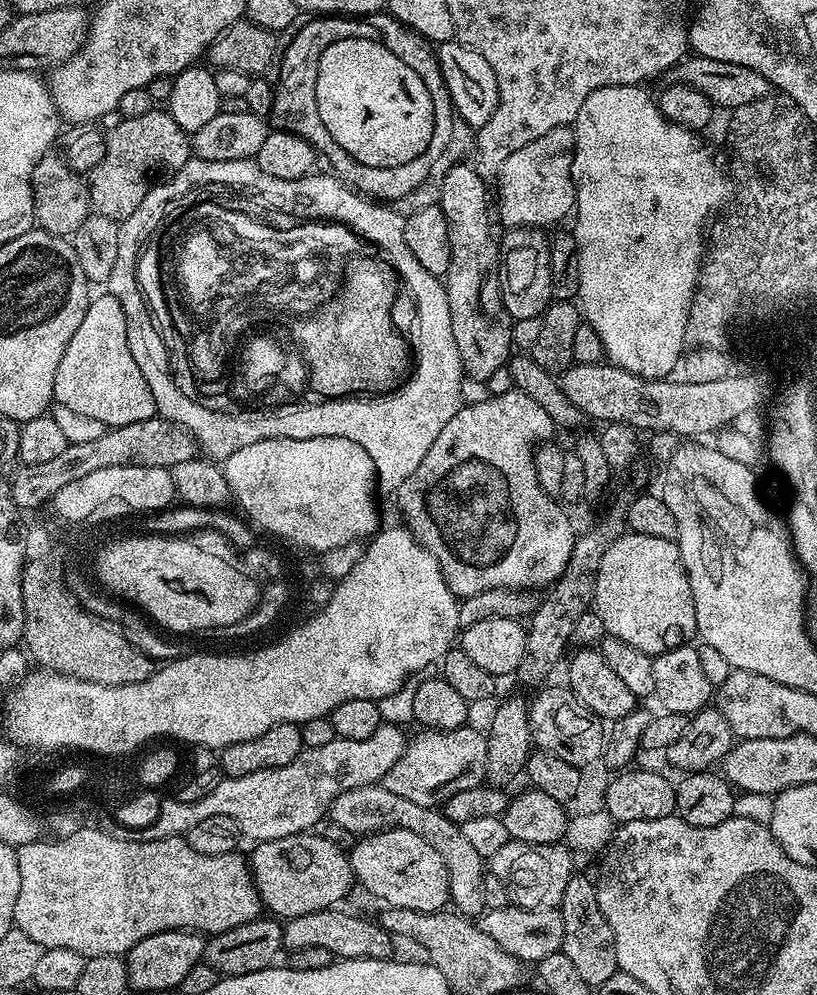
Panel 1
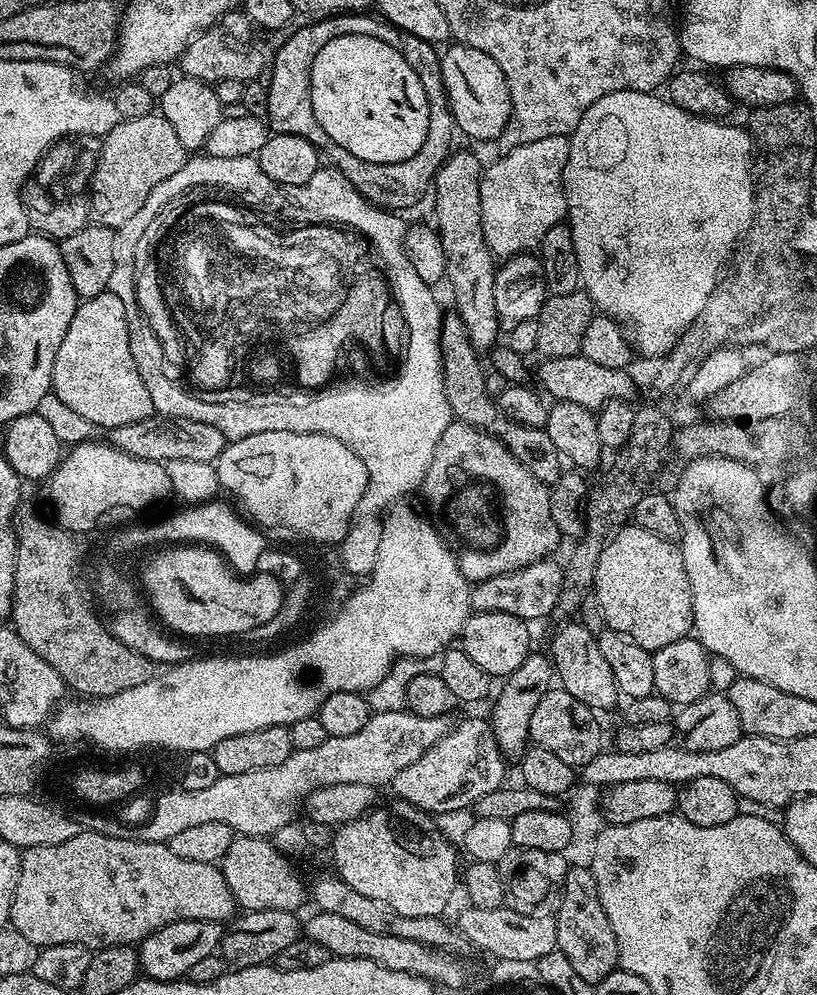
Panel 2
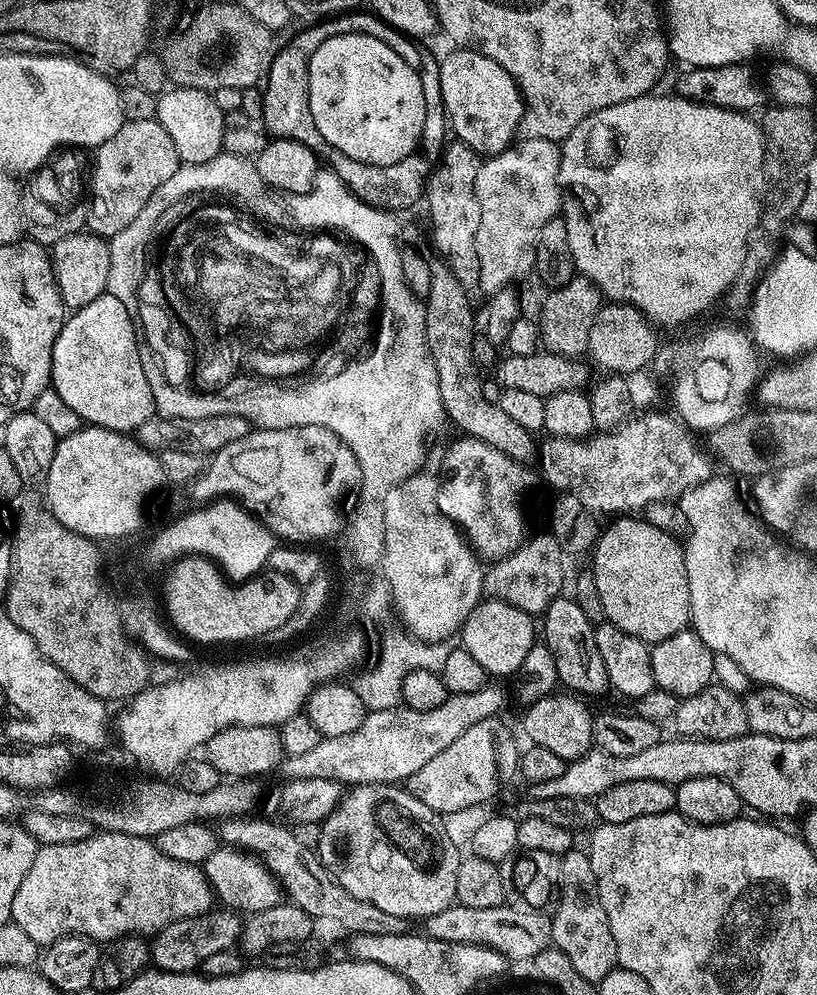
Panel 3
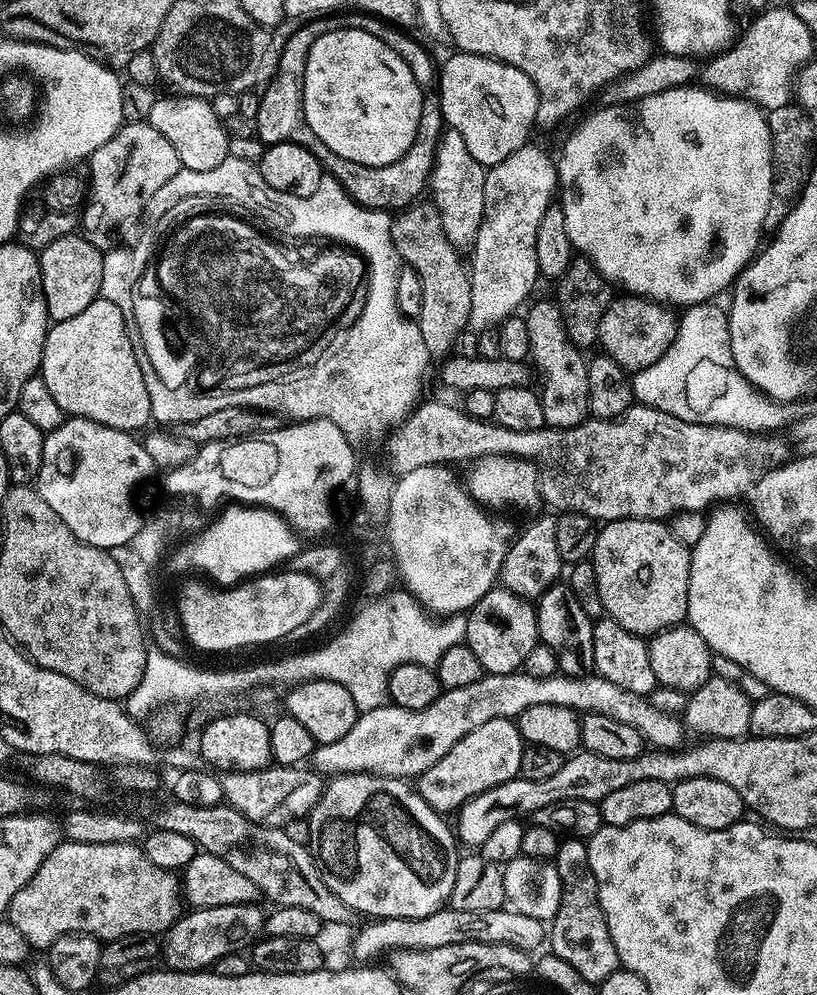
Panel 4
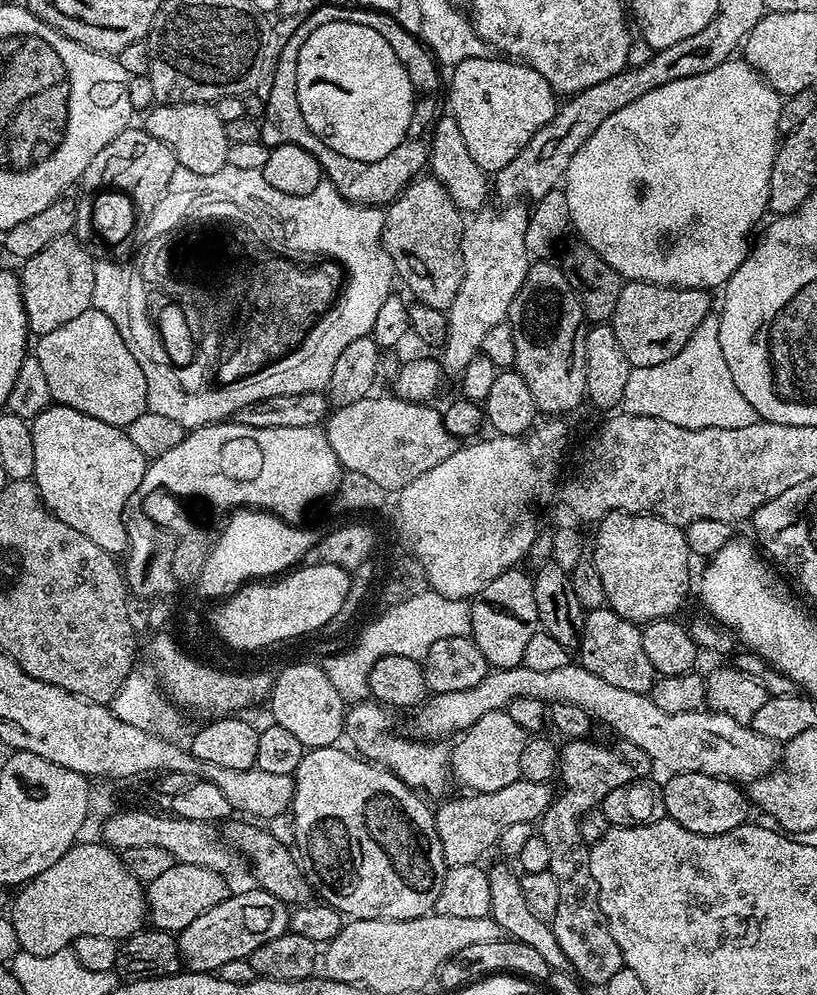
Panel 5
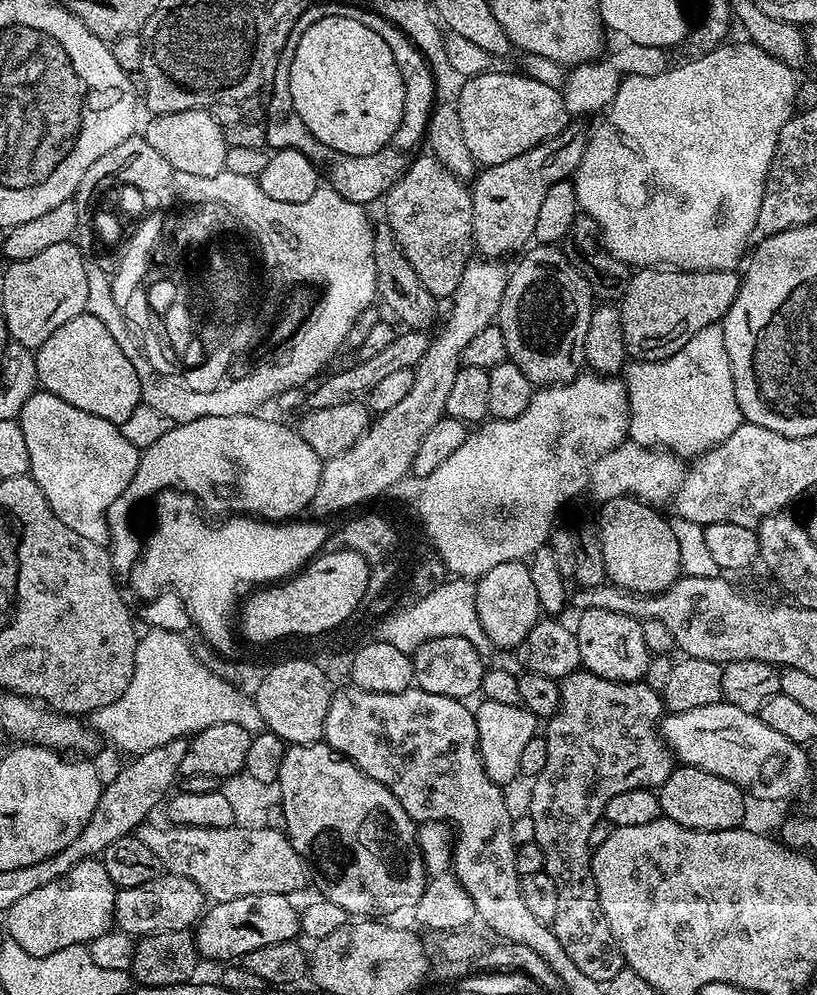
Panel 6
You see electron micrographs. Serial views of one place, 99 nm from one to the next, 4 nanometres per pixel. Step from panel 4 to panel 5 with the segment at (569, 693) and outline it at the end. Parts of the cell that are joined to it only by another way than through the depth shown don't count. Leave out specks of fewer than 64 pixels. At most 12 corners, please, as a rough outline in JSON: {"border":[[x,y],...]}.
{"border":[[579,662],[498,668],[435,694],[417,737],[467,732],[514,698],[580,706],[665,773],[751,782],[775,741],[721,712],[666,714]]}

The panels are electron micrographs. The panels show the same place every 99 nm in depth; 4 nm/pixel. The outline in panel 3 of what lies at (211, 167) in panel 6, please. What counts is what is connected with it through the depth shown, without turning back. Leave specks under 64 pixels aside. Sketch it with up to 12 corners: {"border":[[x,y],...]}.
{"border":[[169,87],[156,121],[186,164],[224,151],[225,112],[201,88]]}

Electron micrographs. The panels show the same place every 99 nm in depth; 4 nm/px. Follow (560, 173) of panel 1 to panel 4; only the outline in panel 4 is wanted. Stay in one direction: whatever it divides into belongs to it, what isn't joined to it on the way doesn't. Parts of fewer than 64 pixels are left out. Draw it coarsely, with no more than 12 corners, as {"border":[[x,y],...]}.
{"border":[[532,142],[484,173],[470,318],[495,329],[540,276],[534,238],[558,192]]}

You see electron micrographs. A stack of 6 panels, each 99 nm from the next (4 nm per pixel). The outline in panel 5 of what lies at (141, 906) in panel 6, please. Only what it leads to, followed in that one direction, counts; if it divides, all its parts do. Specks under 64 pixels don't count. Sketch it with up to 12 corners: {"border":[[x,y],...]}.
{"border":[[172,863],[146,886],[151,927],[173,934],[230,895],[225,873]]}

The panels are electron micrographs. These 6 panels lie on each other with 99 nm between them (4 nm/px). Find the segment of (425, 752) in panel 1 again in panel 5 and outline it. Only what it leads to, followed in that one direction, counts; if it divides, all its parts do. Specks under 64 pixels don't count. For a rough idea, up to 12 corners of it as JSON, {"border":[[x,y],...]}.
{"border":[[506,710],[482,714],[450,748],[461,789],[520,779],[526,734]]}

